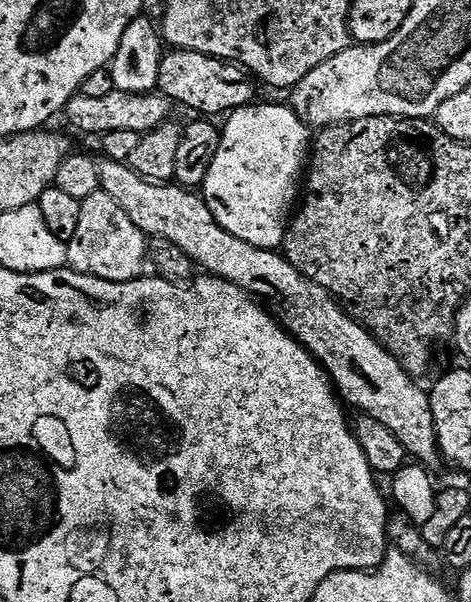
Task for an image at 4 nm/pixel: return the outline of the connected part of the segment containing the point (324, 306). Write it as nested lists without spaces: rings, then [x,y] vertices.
[[[107,158],[99,161],[100,187],[142,230],[145,237],[161,236],[170,238],[174,246],[186,250],[186,254],[192,259],[197,269],[203,270],[207,275],[217,276],[219,280],[229,280],[234,286],[238,286],[243,292],[247,292],[253,298],[259,298],[266,305],[269,312],[275,316],[277,322],[285,328],[298,343],[306,349],[310,355],[325,368],[336,385],[341,399],[345,405],[353,404],[357,413],[376,419],[386,426],[389,433],[405,447],[407,455],[413,461],[419,462],[428,470],[435,470],[442,464],[442,453],[438,447],[438,429],[436,427],[436,413],[432,410],[432,398],[427,391],[419,388],[417,381],[402,367],[398,358],[390,354],[390,350],[382,347],[377,340],[368,333],[365,328],[349,316],[338,303],[336,297],[330,295],[318,282],[314,282],[297,270],[288,257],[273,249],[260,249],[236,238],[228,233],[214,214],[208,208],[203,195],[195,191],[182,188],[172,182],[153,182],[144,180],[127,164],[119,164]]]

